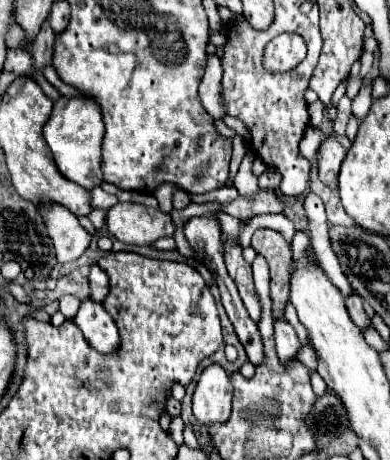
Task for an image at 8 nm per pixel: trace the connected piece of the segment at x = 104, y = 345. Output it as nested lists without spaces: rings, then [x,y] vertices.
[[[93,300],[81,302],[81,308],[75,316],[75,322],[81,328],[87,342],[95,350],[109,354],[121,346],[117,326],[115,326],[113,318],[109,316],[109,312],[103,308],[103,304],[93,302]]]

